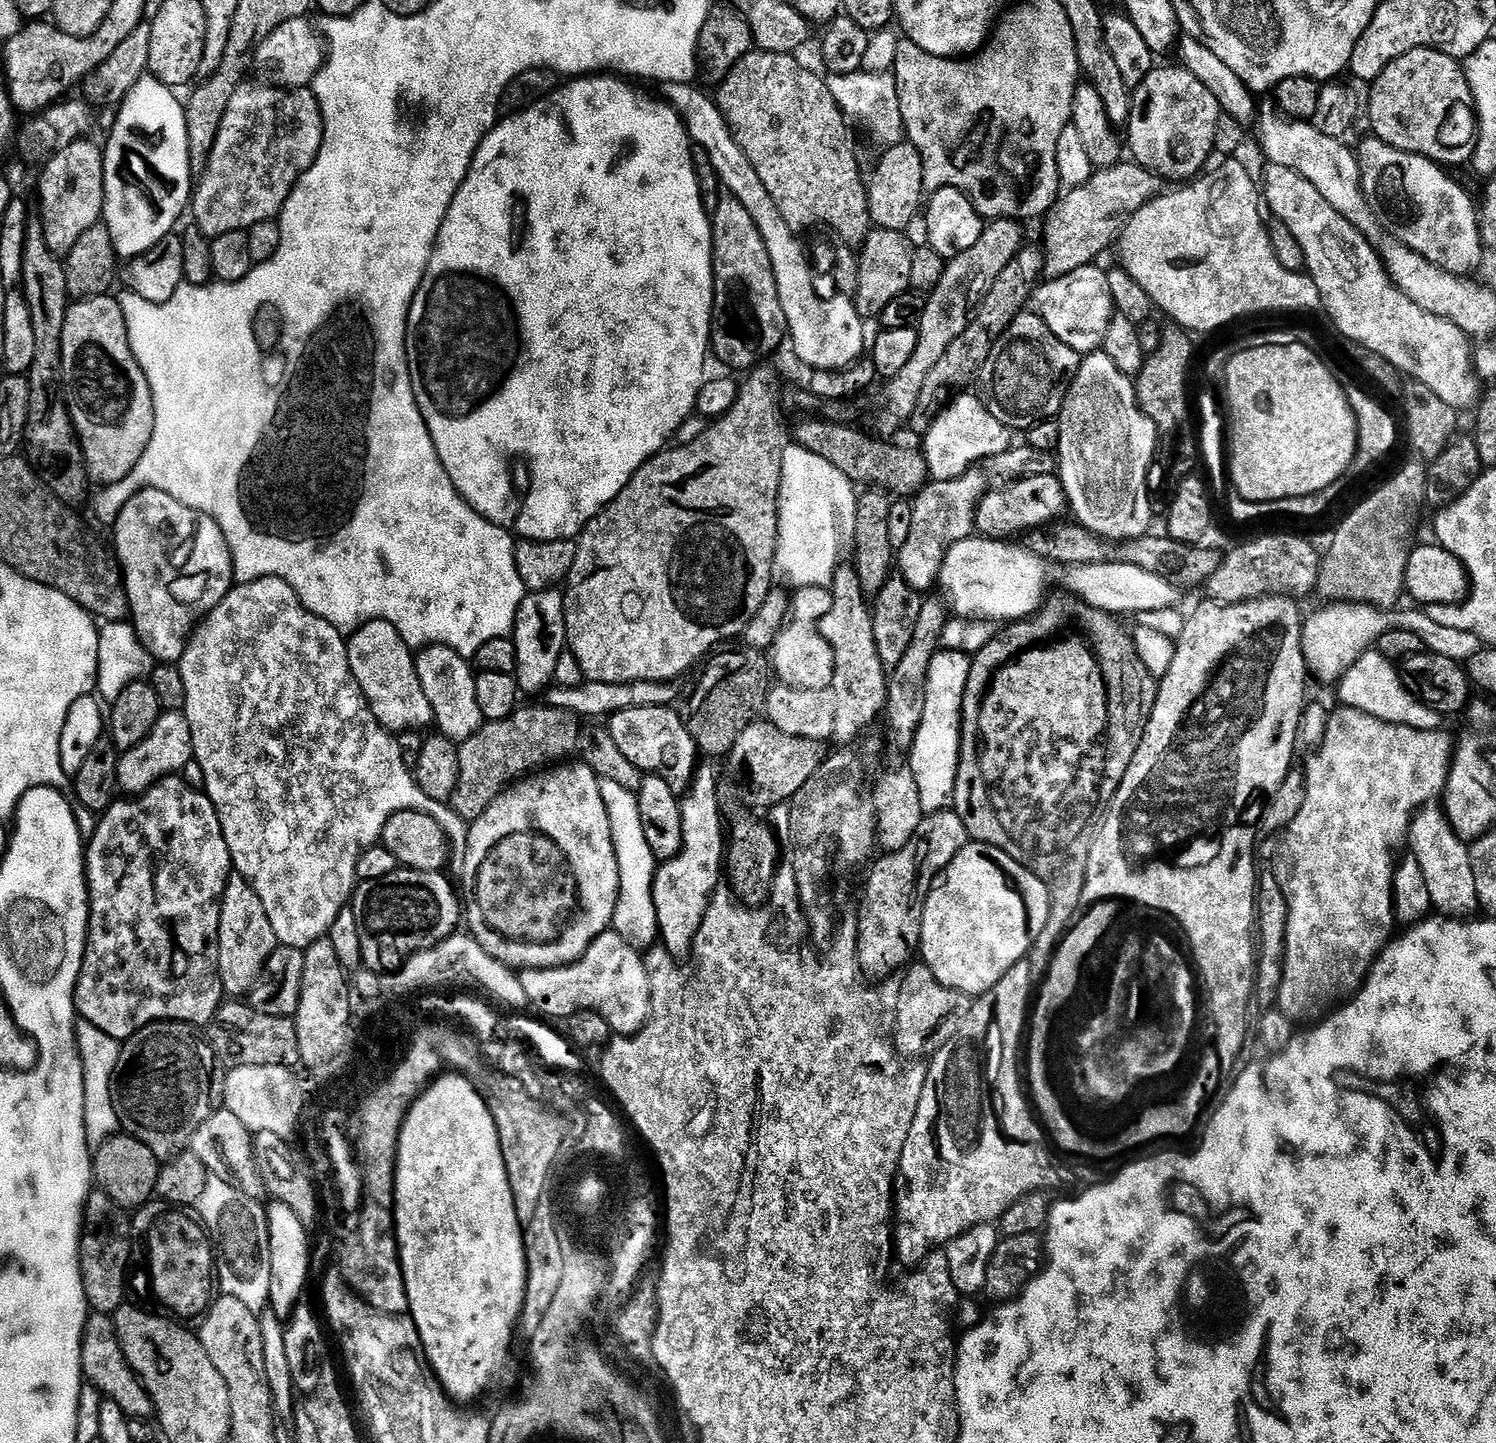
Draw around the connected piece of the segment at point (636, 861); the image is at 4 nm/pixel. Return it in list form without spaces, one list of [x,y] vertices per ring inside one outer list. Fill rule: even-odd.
[[[615,825],[613,827],[613,840],[619,864],[620,888],[618,902],[615,904],[613,931],[619,933],[624,939],[634,941],[637,945],[646,946],[654,942],[657,943],[659,928],[657,926],[657,911],[654,909],[652,894],[653,878],[658,867],[656,856],[650,850],[649,844],[645,842],[639,825]]]

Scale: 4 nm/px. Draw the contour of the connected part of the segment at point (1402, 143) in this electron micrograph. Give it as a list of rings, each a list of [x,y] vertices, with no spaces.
[[[1415,48],[1402,54],[1402,58],[1394,58],[1394,62],[1390,62],[1390,66],[1386,66],[1386,70],[1382,70],[1382,74],[1370,84],[1372,93],[1366,101],[1366,120],[1372,123],[1371,135],[1398,150],[1425,156],[1441,166],[1467,165],[1475,154],[1478,121],[1468,84],[1469,73],[1463,72],[1460,64],[1457,57],[1448,56],[1436,48]]]

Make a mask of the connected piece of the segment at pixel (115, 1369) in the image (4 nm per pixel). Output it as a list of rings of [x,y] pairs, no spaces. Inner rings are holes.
[[[92,1312],[89,1315],[86,1326],[84,1327],[84,1337],[80,1343],[80,1365],[84,1371],[84,1379],[89,1385],[92,1385],[100,1392],[105,1401],[113,1400],[122,1411],[125,1417],[151,1417],[154,1409],[152,1399],[148,1396],[148,1391],[140,1385],[140,1380],[132,1373],[132,1368],[126,1362],[120,1344],[116,1341],[116,1334],[112,1330],[112,1321],[105,1313]]]

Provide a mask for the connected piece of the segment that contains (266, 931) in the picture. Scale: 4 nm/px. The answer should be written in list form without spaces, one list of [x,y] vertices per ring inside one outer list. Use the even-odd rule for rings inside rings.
[[[239,874],[228,877],[228,885],[224,891],[224,899],[220,902],[221,926],[218,930],[218,970],[222,978],[225,997],[247,997],[257,981],[264,973],[267,960],[277,948],[278,941],[274,934],[274,926],[270,926],[270,918],[266,918],[266,906],[262,906],[262,898]]]

